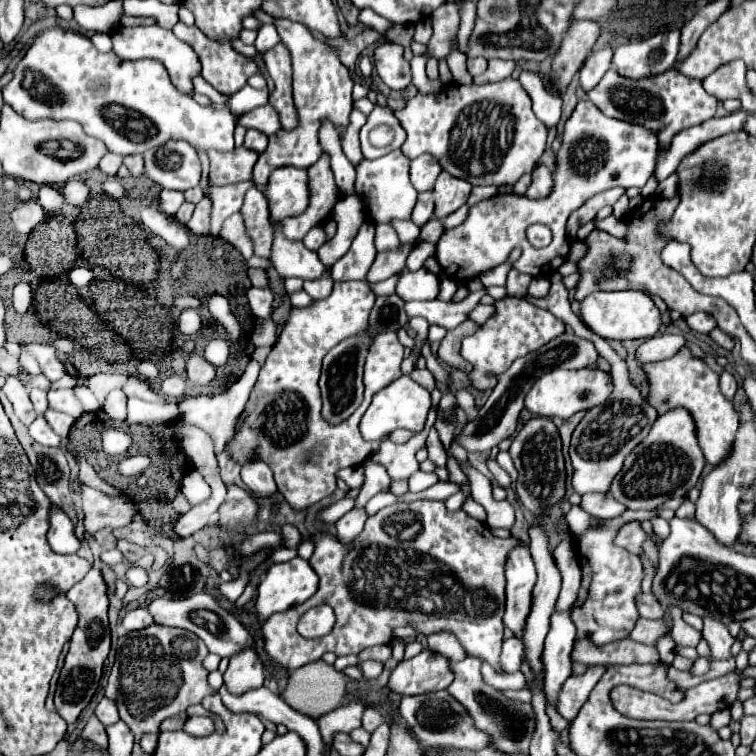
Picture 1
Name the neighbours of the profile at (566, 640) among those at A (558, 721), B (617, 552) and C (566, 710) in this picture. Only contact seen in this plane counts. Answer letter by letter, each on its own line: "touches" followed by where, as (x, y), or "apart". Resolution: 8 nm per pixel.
A: touches (550, 702)
B: touches (572, 623)
C: touches (560, 692)

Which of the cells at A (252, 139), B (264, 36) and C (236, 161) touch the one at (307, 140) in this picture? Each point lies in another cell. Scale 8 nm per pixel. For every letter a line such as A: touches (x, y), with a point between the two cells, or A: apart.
A: touches (266, 146)
B: touches (278, 33)
C: touches (253, 167)

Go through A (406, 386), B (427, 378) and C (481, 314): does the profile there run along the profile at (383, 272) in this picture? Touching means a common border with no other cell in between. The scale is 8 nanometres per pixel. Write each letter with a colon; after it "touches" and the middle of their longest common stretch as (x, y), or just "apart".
A: apart
B: apart
C: apart

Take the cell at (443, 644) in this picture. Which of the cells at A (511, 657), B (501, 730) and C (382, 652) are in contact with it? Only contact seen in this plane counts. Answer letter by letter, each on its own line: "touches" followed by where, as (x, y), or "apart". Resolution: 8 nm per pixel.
A: apart
B: touches (458, 660)
C: apart

